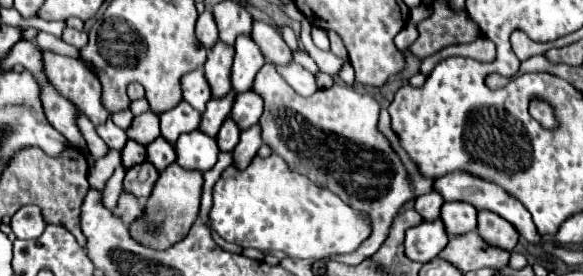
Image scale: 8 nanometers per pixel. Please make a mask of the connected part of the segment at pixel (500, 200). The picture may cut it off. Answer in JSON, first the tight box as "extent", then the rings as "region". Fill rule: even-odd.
{"extent":[433,173,541,243],"region":[[[451,173],[445,177],[439,177],[433,181],[433,191],[437,191],[443,201],[463,201],[463,203],[471,203],[477,211],[493,211],[497,215],[501,215],[503,219],[511,221],[511,225],[515,225],[515,229],[519,231],[521,237],[525,237],[529,243],[539,243],[541,235],[535,229],[535,223],[531,219],[531,213],[521,205],[521,201],[517,201],[515,197],[511,197],[505,189],[499,189],[495,185],[489,185],[487,181],[479,181],[477,177],[469,177],[469,173]]]}

